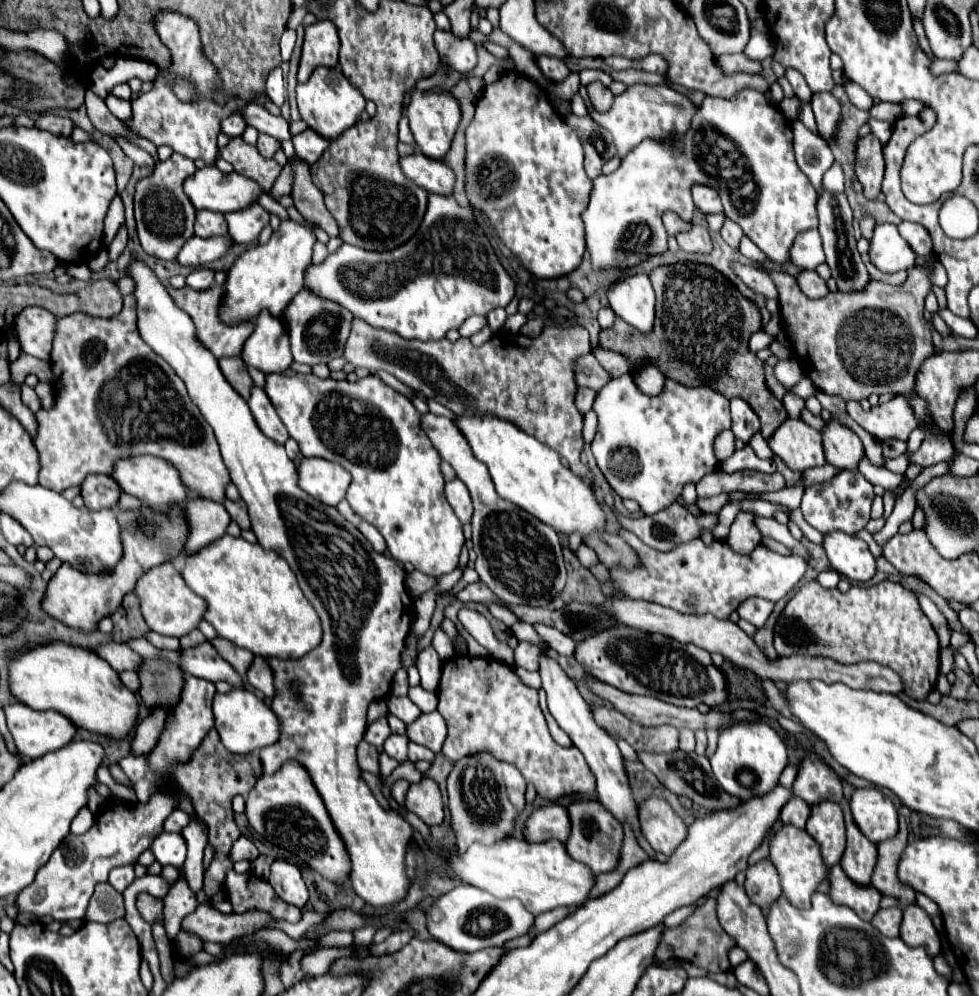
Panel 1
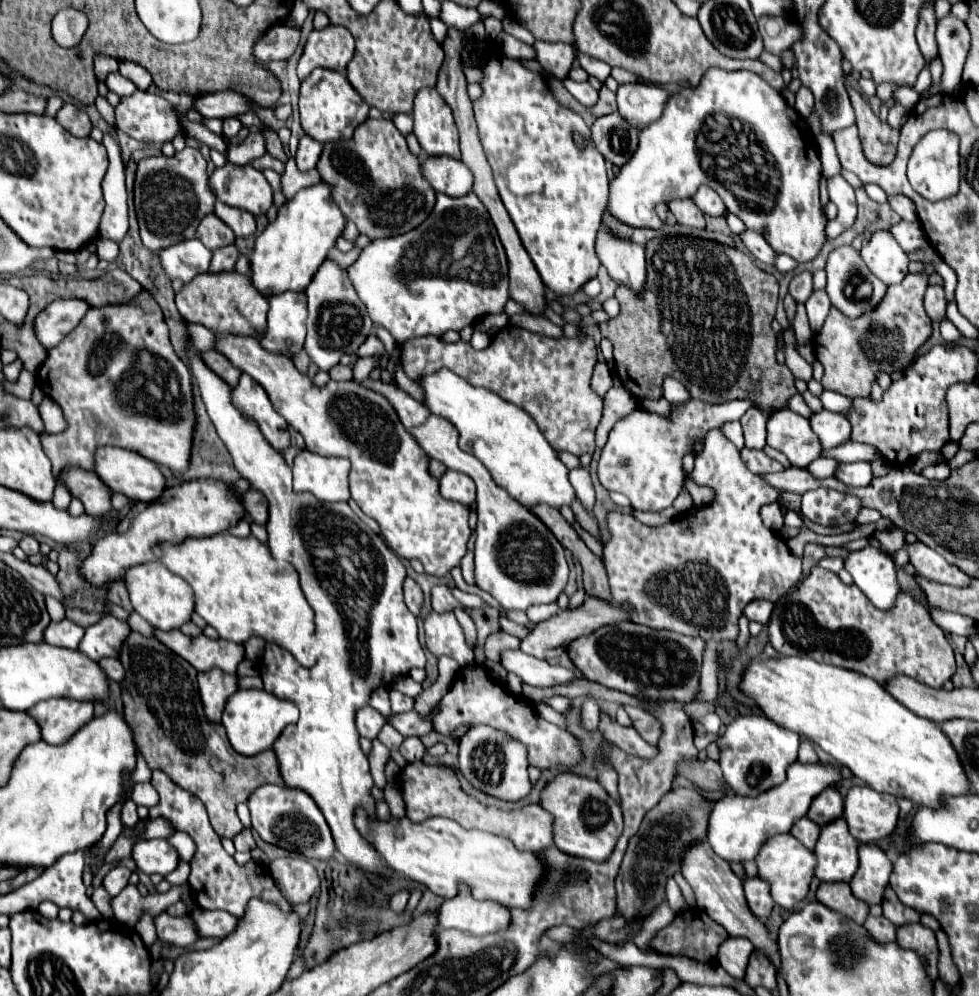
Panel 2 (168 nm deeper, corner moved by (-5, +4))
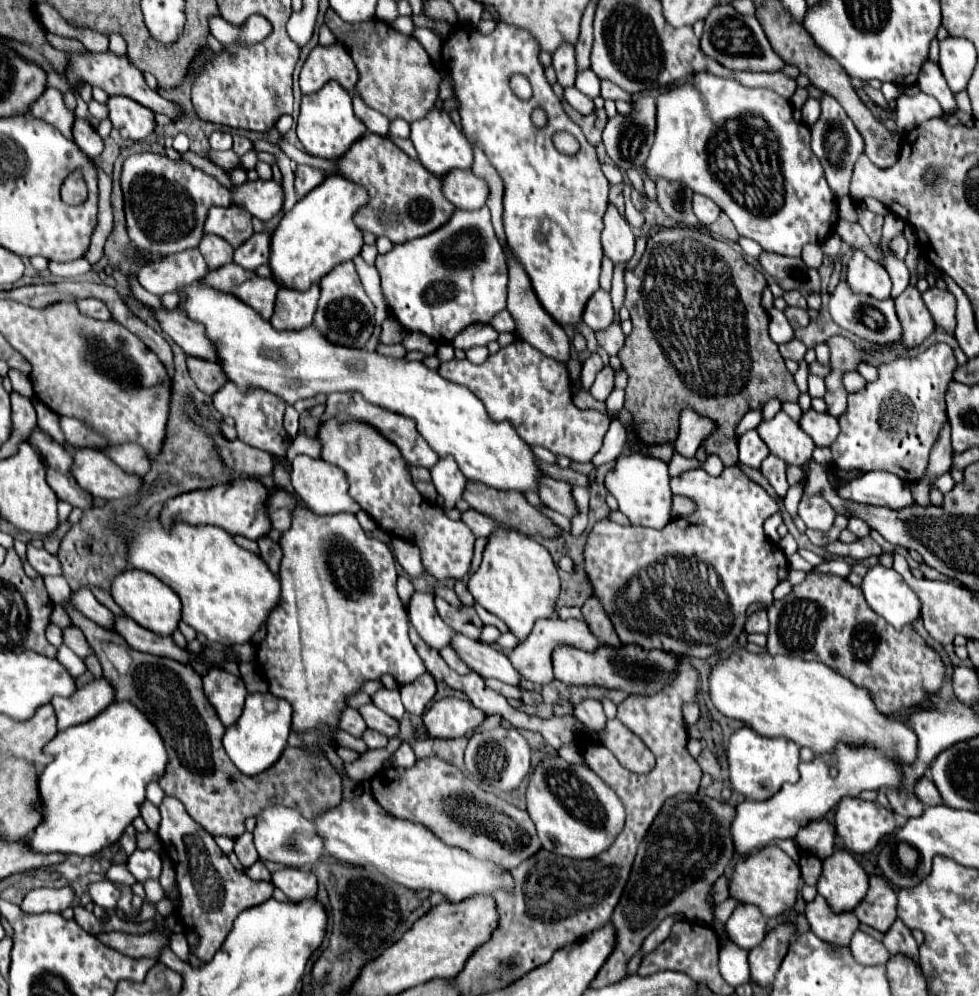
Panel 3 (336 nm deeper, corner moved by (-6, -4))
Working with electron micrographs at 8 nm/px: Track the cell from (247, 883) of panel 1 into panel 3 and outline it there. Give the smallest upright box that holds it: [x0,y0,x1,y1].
[157,796,273,960]

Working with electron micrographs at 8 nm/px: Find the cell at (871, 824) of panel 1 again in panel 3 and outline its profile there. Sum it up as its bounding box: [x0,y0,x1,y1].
[835,798,895,854]

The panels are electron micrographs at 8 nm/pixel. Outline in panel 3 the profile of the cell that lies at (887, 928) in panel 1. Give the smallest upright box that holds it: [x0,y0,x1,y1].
[851,932,889,966]

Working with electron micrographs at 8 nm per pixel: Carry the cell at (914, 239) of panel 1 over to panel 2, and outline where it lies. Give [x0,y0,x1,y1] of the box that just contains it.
[890,222,928,252]

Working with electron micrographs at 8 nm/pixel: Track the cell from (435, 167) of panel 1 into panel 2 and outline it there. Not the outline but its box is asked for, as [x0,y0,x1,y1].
[422,156,474,198]

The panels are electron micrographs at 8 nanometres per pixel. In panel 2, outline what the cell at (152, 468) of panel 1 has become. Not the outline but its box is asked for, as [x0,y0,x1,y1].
[94,446,164,500]

